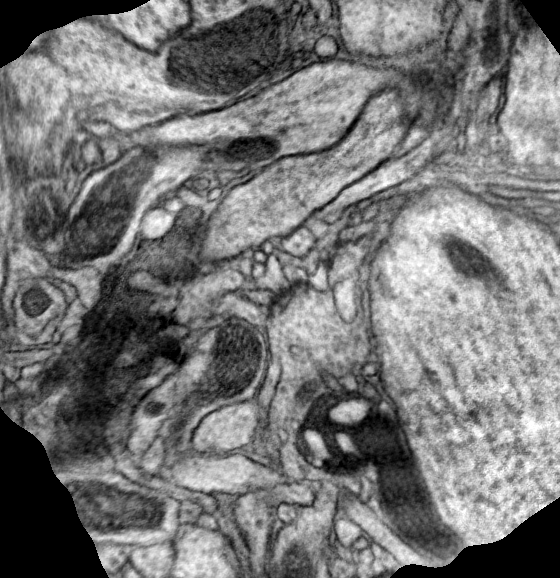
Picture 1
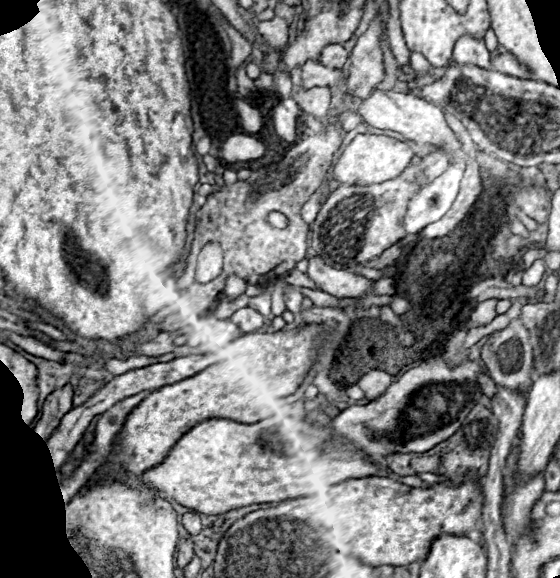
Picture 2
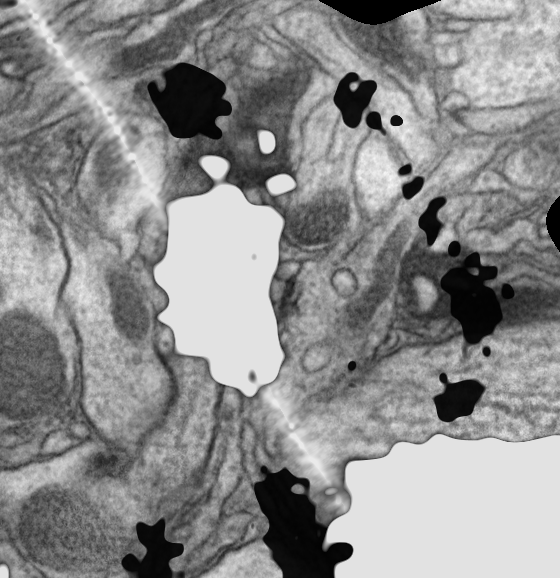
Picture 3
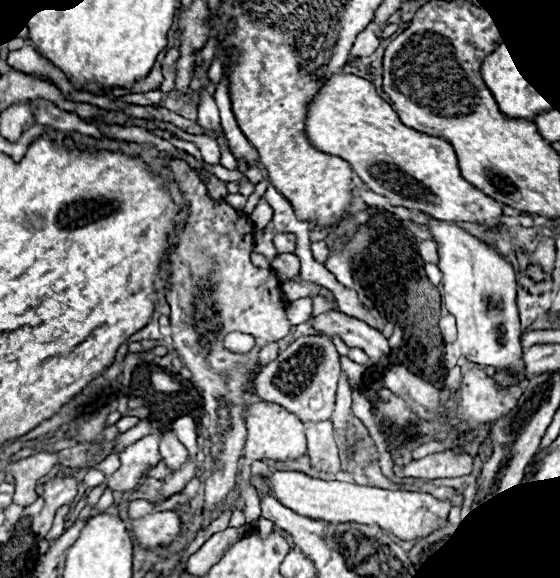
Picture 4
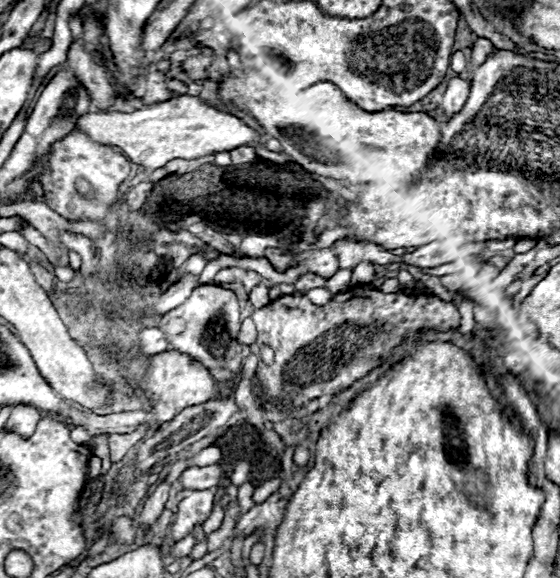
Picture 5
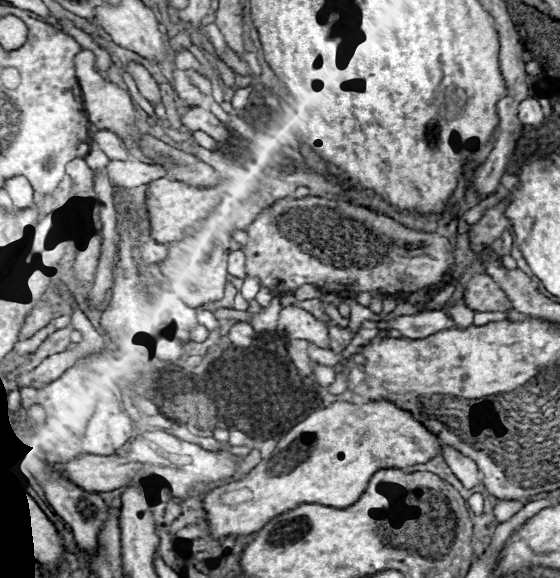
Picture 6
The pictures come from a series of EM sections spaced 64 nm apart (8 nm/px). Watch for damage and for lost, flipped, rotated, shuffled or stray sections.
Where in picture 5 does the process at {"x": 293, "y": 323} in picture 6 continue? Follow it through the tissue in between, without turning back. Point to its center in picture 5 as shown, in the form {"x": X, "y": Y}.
{"x": 321, "y": 261}

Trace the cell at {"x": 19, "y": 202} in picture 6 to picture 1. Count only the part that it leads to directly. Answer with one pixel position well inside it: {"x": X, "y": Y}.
{"x": 154, "y": 561}

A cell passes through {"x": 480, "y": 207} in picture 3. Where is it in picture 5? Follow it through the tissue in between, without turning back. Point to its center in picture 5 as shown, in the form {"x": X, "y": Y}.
{"x": 194, "y": 479}

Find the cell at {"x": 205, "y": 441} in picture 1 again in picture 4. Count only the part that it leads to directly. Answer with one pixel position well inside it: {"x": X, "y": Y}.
{"x": 274, "y": 434}

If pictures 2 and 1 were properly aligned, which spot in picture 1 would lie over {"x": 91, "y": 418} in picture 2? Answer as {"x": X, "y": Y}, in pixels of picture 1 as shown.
{"x": 443, "y": 126}

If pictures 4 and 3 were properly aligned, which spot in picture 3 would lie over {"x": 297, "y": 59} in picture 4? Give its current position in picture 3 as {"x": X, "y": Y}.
{"x": 126, "y": 470}

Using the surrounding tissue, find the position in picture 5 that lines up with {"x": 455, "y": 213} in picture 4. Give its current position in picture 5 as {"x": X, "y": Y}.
{"x": 269, "y": 120}

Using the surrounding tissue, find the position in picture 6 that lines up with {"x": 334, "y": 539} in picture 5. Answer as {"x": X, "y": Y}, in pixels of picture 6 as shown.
{"x": 319, "y": 45}

